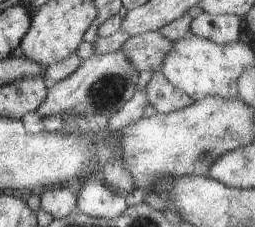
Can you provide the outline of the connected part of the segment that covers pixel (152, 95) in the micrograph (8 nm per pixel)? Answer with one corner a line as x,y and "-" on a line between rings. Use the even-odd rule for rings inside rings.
157,70
152,80
148,82
146,96
148,105
153,106
159,114
169,114
184,109
194,102
186,92
172,86
160,70

